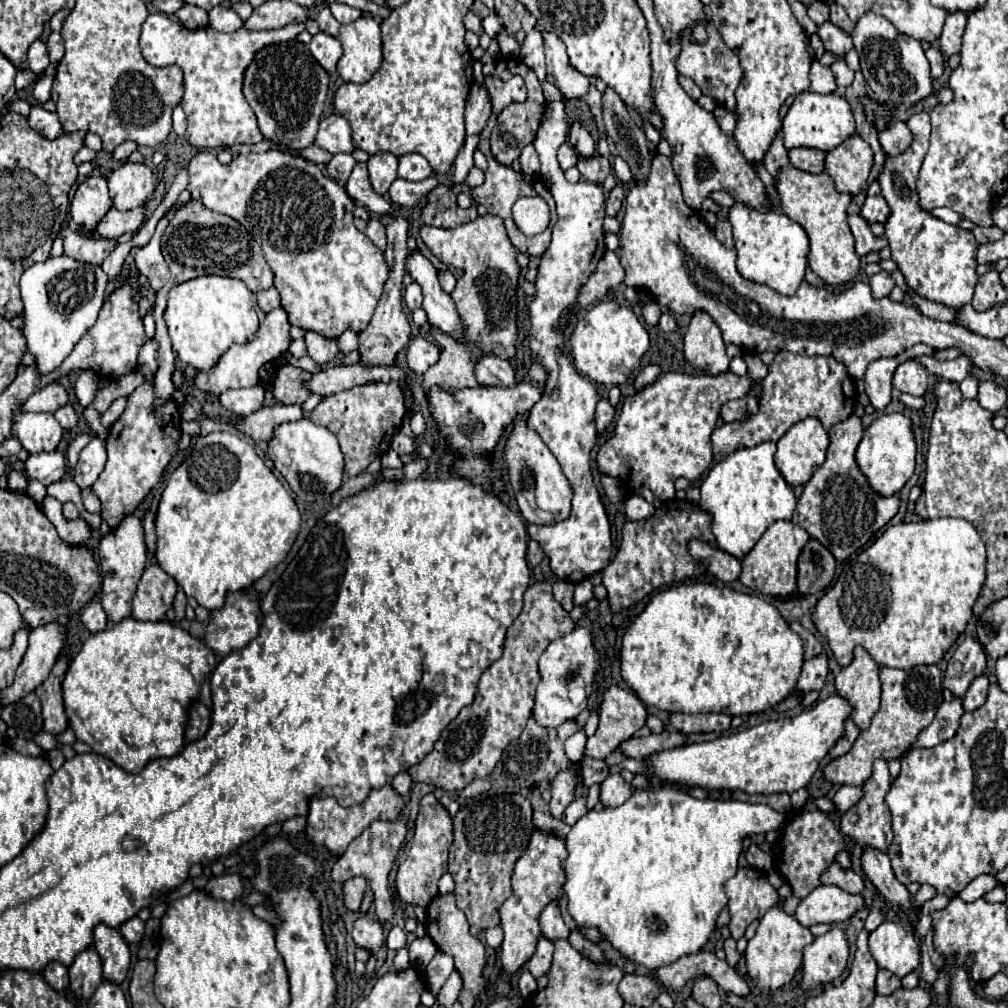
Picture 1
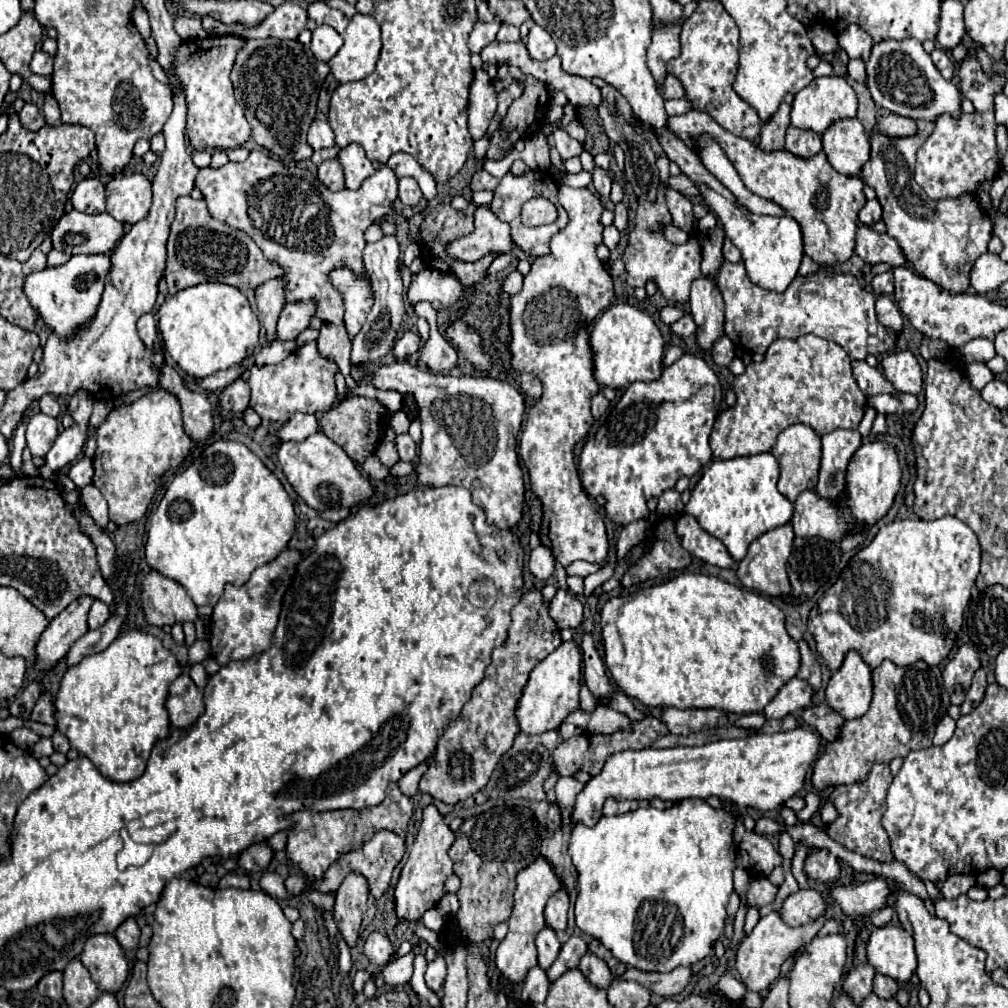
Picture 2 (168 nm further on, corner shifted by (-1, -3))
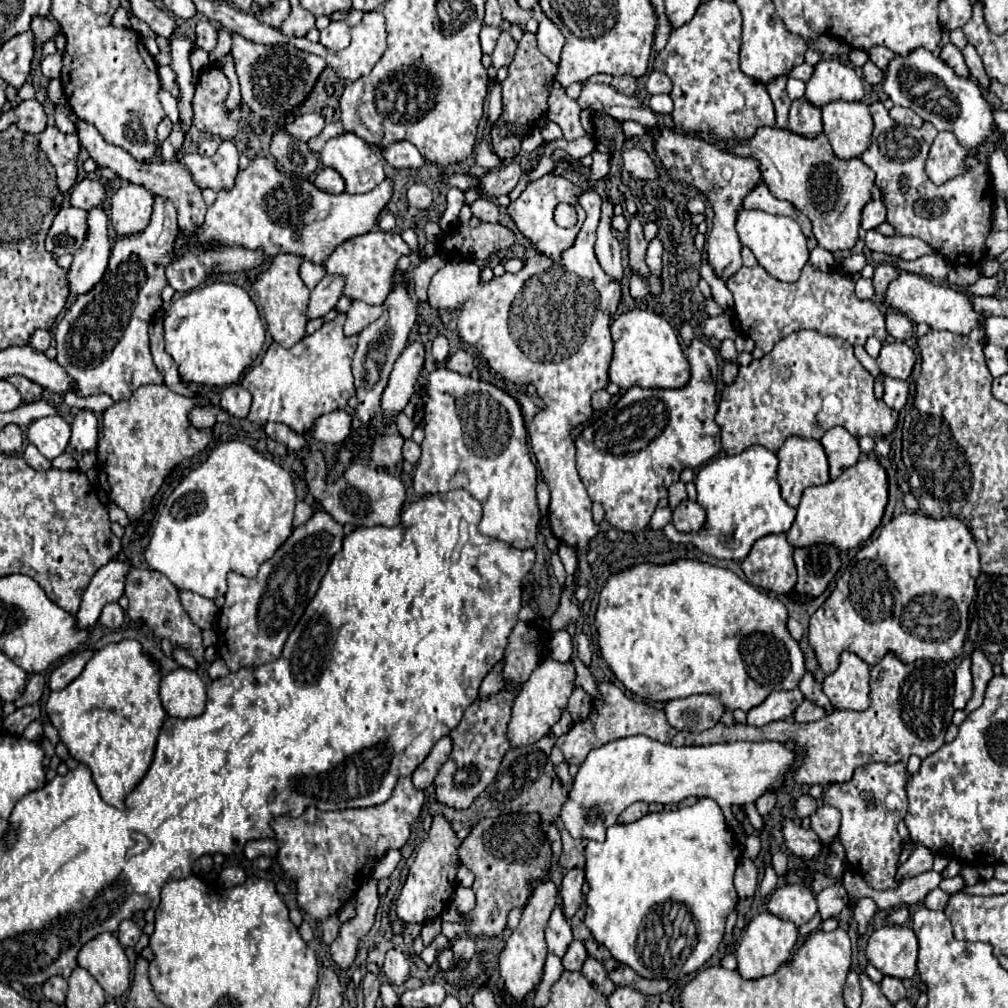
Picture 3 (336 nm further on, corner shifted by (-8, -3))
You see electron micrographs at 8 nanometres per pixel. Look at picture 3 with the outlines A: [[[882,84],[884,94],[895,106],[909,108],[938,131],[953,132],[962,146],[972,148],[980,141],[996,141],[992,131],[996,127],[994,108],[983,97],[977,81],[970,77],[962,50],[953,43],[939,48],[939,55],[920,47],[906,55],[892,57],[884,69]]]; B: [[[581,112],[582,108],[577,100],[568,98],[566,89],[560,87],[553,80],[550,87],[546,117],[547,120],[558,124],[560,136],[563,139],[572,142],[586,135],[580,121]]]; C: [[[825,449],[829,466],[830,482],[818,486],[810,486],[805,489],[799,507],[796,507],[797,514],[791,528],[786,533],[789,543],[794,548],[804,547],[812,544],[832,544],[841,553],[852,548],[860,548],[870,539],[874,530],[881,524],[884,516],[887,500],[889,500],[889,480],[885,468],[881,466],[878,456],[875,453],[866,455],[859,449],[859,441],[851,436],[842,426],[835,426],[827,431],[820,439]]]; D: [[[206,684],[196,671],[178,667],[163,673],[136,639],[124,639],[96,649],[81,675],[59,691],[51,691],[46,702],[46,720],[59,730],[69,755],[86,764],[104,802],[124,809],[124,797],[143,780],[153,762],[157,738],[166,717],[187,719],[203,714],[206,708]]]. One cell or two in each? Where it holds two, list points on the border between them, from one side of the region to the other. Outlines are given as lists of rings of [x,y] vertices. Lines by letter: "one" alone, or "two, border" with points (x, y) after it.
A: two, border (939, 55), (958, 75), (970, 78)
B: one
C: two, border (862, 454), (854, 464), (847, 467), (836, 478), (830, 480)
D: two, border (164, 674), (160, 679), (159, 699), (168, 716)

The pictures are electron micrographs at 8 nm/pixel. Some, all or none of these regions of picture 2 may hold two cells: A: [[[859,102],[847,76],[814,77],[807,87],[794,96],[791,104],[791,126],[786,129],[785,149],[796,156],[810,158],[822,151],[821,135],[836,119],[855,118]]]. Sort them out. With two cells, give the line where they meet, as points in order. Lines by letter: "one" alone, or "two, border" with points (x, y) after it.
A: two, border (791, 125), (807, 128), (820, 135)

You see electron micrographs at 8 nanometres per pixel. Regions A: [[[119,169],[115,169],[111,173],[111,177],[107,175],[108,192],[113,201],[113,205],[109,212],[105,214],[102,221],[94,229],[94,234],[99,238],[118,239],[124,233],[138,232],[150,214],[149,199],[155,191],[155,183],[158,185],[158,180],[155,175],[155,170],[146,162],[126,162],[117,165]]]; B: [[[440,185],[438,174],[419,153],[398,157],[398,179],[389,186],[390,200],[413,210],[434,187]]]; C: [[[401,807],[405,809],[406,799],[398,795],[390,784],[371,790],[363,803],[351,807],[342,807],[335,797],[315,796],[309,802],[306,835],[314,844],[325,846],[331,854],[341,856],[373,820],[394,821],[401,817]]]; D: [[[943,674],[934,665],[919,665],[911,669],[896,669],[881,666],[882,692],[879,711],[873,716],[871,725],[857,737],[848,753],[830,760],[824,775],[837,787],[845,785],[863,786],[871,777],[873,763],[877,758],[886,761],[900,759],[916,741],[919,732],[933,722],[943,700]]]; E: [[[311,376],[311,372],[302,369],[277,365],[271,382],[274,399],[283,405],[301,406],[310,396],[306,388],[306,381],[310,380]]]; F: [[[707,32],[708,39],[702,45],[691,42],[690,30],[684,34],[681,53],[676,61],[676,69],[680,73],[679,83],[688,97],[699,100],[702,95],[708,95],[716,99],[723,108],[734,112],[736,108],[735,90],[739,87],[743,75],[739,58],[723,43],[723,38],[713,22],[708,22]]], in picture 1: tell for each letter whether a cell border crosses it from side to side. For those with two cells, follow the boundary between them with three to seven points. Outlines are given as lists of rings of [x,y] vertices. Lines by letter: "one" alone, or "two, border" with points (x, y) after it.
A: two, border (146, 204), (140, 204), (126, 210), (120, 210), (112, 206)
B: two, border (434, 174), (414, 181), (398, 178)
C: one
D: one
E: one
F: two, border (679, 74), (688, 76), (700, 88), (702, 94)

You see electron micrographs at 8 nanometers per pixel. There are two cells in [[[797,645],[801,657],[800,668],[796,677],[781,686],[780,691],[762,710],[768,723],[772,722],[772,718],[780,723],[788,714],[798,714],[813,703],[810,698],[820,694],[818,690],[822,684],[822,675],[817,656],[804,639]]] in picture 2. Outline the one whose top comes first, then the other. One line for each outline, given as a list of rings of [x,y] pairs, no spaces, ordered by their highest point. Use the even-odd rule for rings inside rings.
[[[804,639],[800,640],[797,645],[799,647],[801,662],[796,677],[804,680],[804,682],[808,682],[812,686],[813,693],[818,695],[820,694],[818,690],[822,684],[820,663]]]
[[[797,677],[791,678],[768,702],[768,705],[762,710],[762,714],[768,723],[772,722],[772,718],[776,720],[776,723],[780,723],[788,714],[795,715],[809,707],[813,703],[813,700],[810,700],[812,697],[815,698],[815,694],[808,682]]]

